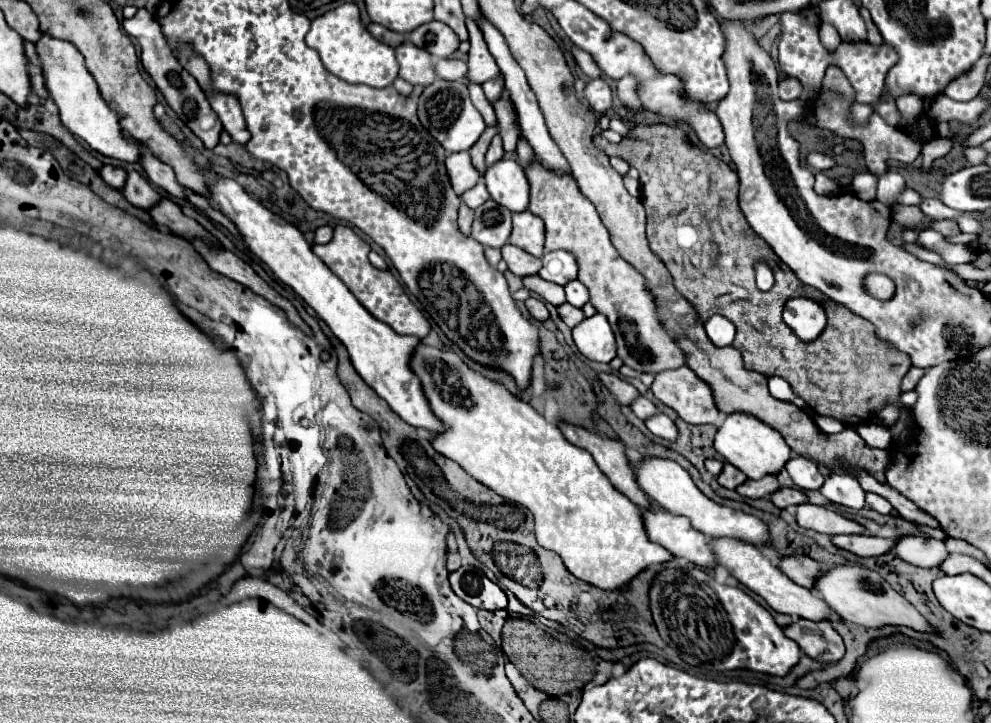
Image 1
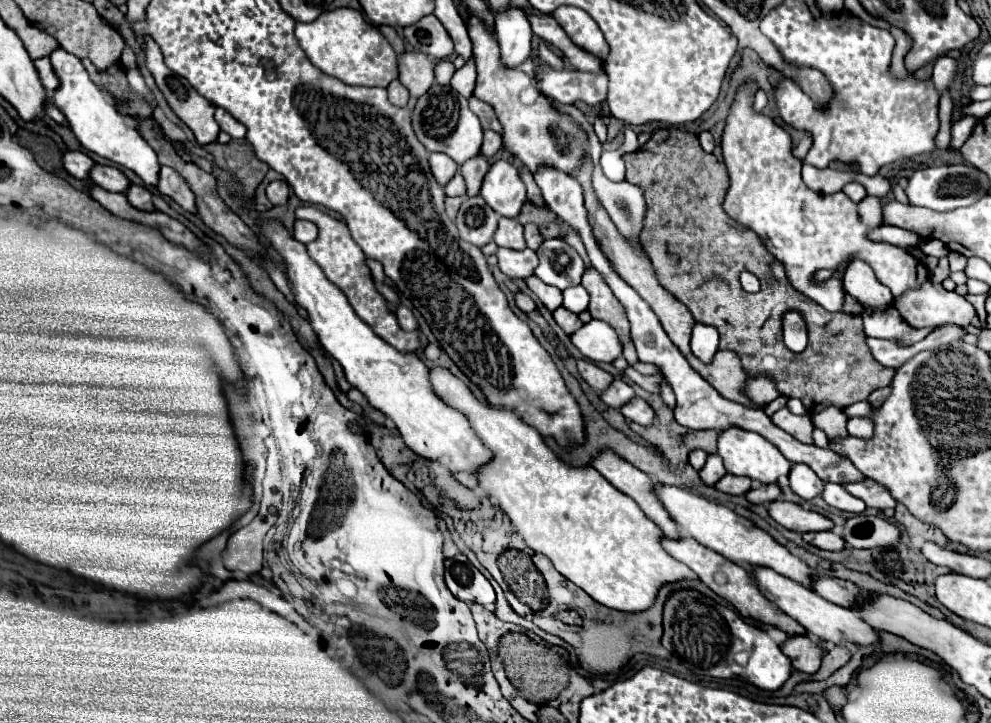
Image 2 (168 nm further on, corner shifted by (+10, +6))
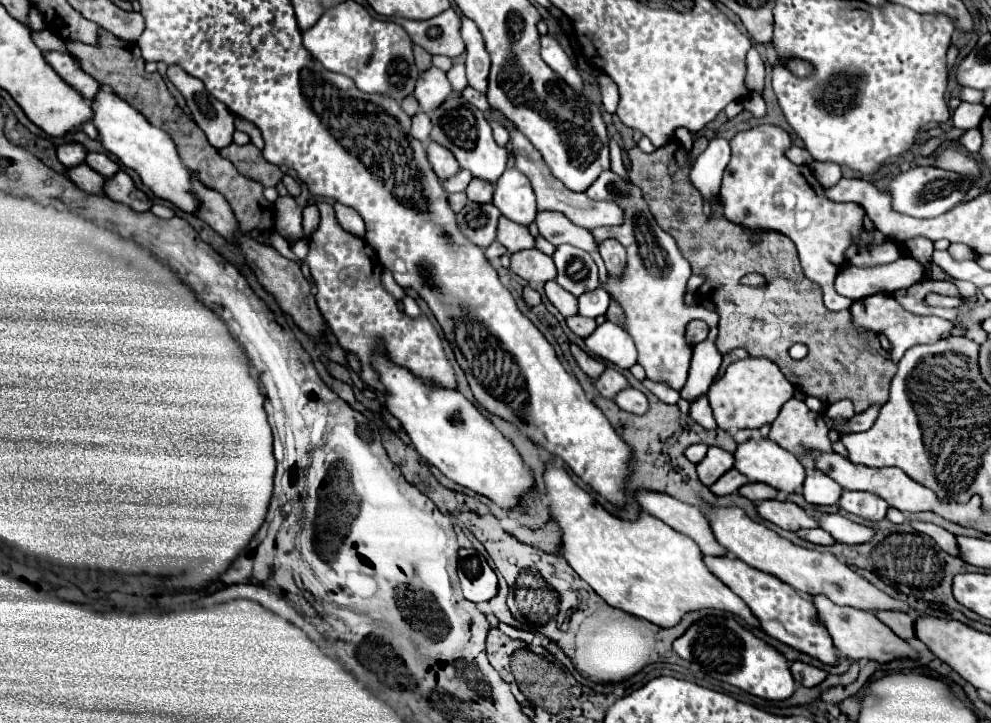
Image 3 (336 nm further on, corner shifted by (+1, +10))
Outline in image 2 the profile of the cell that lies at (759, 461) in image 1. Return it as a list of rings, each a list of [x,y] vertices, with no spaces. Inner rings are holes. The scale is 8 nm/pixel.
[[[728,427],[718,435],[718,455],[724,459],[724,467],[728,473],[746,475],[760,483],[776,483],[778,477],[788,475],[792,467],[792,463],[778,451],[778,447],[774,447],[762,435],[738,427]]]

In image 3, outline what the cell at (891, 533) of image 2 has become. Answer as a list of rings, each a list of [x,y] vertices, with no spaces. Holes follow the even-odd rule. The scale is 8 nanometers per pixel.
[[[829,513],[815,515],[815,521],[819,521],[819,527],[831,533],[831,537],[835,537],[837,543],[845,543],[845,545],[859,545],[875,535],[875,529],[853,523],[841,515],[829,515]]]

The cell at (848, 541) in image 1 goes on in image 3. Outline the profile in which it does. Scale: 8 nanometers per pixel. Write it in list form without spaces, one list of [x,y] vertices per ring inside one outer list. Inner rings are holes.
[[[799,529],[797,535],[809,543],[815,543],[815,545],[835,545],[835,539],[823,531],[823,529]]]

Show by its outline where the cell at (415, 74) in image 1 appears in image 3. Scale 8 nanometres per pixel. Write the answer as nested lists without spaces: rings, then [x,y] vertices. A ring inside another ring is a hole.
[[[431,67],[429,71],[419,75],[413,95],[419,101],[421,109],[425,113],[431,113],[431,111],[437,109],[437,105],[443,105],[443,101],[451,93],[453,93],[453,89],[451,89],[451,83],[449,83],[445,71]]]

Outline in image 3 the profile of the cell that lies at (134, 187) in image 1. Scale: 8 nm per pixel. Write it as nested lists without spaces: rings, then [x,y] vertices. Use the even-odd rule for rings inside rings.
[[[87,153],[85,163],[87,163],[93,171],[101,173],[103,177],[111,177],[113,173],[119,171],[119,165],[117,165],[115,161],[111,161],[111,159],[109,159],[107,155],[103,155],[103,153]]]

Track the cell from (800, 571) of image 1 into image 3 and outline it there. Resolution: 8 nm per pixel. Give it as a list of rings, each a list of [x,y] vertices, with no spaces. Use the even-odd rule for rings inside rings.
[[[877,611],[877,617],[893,629],[901,639],[913,639],[915,637],[915,619],[911,615],[905,615],[901,611]]]

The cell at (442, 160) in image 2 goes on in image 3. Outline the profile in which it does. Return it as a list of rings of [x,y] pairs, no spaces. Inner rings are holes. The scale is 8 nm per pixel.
[[[431,141],[431,143],[427,145],[427,157],[429,157],[429,163],[431,163],[435,175],[437,175],[441,181],[453,177],[453,175],[459,171],[459,163],[455,161],[453,153],[451,153],[449,149],[441,147],[441,145],[435,143],[435,141]]]

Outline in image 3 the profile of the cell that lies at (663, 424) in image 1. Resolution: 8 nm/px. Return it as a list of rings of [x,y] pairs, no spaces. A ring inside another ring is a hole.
[[[633,387],[619,391],[619,393],[615,395],[613,401],[617,403],[619,409],[629,411],[629,413],[637,413],[637,415],[641,415],[641,413],[647,411],[647,397],[645,397],[641,391],[633,389]]]

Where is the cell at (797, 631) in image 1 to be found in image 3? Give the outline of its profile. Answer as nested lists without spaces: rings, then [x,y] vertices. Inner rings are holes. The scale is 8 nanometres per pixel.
[[[795,661],[791,665],[791,673],[793,673],[793,679],[803,687],[817,687],[827,677],[827,673],[823,669],[817,669],[817,667],[801,663],[801,661]]]

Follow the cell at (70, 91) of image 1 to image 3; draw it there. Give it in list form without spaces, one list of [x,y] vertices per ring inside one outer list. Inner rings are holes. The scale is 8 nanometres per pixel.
[[[101,87],[101,91],[97,93],[97,99],[91,107],[95,113],[93,125],[99,129],[103,147],[109,153],[113,153],[125,167],[133,169],[141,177],[143,185],[153,191],[155,197],[173,203],[175,207],[179,207],[185,213],[197,215],[201,201],[193,193],[191,173],[181,163],[181,157],[179,157],[177,147],[171,141],[171,137],[163,129],[153,127],[141,113],[137,113],[127,101],[123,101],[121,97],[111,93],[107,87]]]

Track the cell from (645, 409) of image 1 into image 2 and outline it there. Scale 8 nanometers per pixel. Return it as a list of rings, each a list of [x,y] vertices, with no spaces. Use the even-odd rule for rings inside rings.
[[[614,379],[612,385],[604,393],[598,393],[598,395],[606,405],[610,405],[614,409],[620,409],[622,405],[626,405],[626,401],[630,401],[630,397],[636,397],[634,389],[628,383],[624,383],[622,379]]]

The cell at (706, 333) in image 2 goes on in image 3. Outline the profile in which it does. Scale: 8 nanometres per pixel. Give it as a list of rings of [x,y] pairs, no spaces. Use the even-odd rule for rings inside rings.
[[[718,328],[709,330],[707,339],[699,345],[695,345],[693,359],[691,359],[691,369],[689,369],[689,379],[685,387],[679,391],[685,401],[695,401],[699,395],[705,395],[709,385],[713,383],[717,369],[721,365],[721,355],[715,347],[715,337],[718,335]]]

